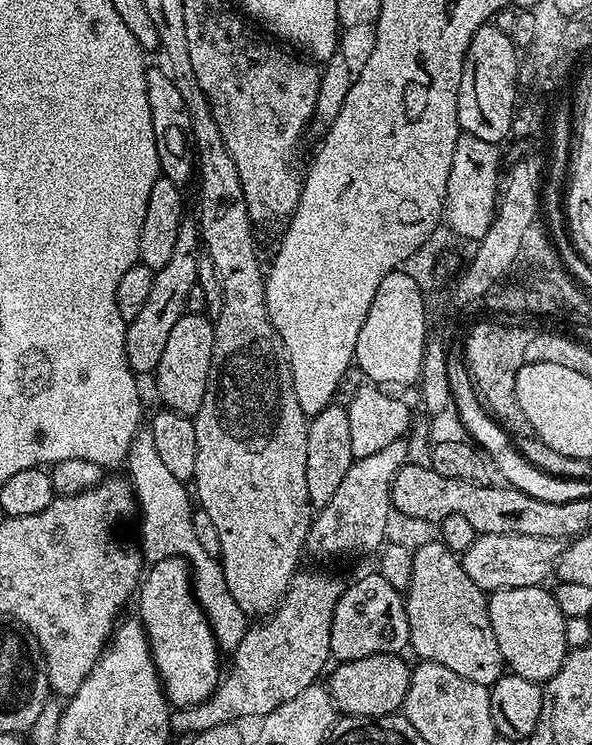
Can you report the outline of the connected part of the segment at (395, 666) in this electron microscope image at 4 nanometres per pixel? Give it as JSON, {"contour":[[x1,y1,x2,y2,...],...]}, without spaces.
{"contour":[[387,652,370,654,370,658,345,660,331,669,332,677,326,687,332,702,345,716,390,716,399,713,404,706,406,690,410,688,412,668,403,655]]}

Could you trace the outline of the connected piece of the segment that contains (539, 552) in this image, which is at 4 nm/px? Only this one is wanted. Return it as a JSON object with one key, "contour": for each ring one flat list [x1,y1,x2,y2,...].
{"contour":[[530,534,477,535,476,541,462,553,462,563,466,574,470,574,470,582,477,584,486,594,491,594,518,586,543,585,544,579,553,575,561,551,561,541,530,538]]}

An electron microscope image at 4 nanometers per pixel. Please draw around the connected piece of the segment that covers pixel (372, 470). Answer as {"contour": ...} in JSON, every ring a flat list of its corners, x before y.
{"contour":[[406,438,395,439,383,450,367,458,353,459,337,492,313,517,305,549,309,555,342,556,375,553,386,540,388,520,392,515,392,484,402,465,409,461]]}

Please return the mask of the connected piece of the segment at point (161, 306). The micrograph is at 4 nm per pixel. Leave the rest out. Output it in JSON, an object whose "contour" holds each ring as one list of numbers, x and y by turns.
{"contour":[[185,222,178,229,178,242,174,242,174,254,166,266,162,266,152,277,152,289,138,310,138,318,127,321,124,333,126,342,126,362,137,374,155,373,158,362,162,362,162,350,166,350,166,342,170,338,170,330,174,330,174,322,185,315,188,307,188,295,196,285,198,274,198,253,201,251,200,230,195,223]]}

